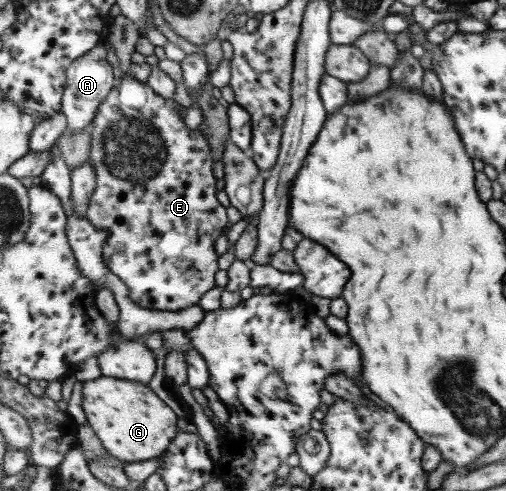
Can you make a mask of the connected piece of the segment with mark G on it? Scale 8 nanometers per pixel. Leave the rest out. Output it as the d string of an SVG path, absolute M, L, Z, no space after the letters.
M100 377L84 385L84 409L104 447L123 462L162 457L178 435L178 415L148 387L134 381Z

